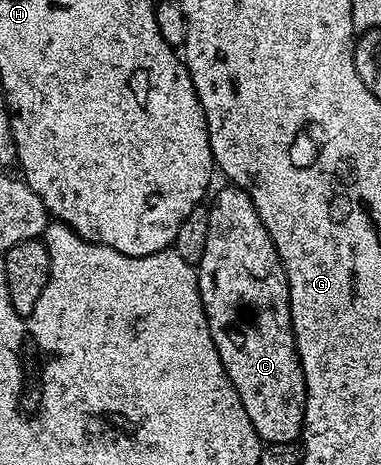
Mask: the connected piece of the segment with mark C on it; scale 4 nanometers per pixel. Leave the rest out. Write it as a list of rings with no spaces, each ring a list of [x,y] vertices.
[[[227,184],[224,187],[224,190],[215,199],[213,199],[214,197],[210,199],[209,209],[207,211],[207,215],[209,216],[209,240],[205,240],[205,256],[201,256],[197,267],[199,271],[199,291],[201,292],[201,300],[203,301],[205,316],[209,324],[209,332],[213,336],[213,344],[221,356],[221,364],[225,368],[225,372],[229,376],[233,388],[237,388],[237,396],[241,396],[241,404],[245,404],[245,412],[249,412],[249,420],[253,424],[257,436],[264,444],[268,442],[276,442],[277,444],[299,442],[303,433],[303,417],[305,416],[305,404],[307,403],[307,385],[305,384],[305,376],[303,375],[301,360],[299,359],[297,344],[295,343],[293,328],[291,327],[291,297],[289,296],[287,273],[277,256],[277,248],[273,244],[273,240],[269,236],[265,224],[261,224],[261,216],[257,216],[257,208],[253,208],[251,197],[245,191],[239,189],[238,186]]]

